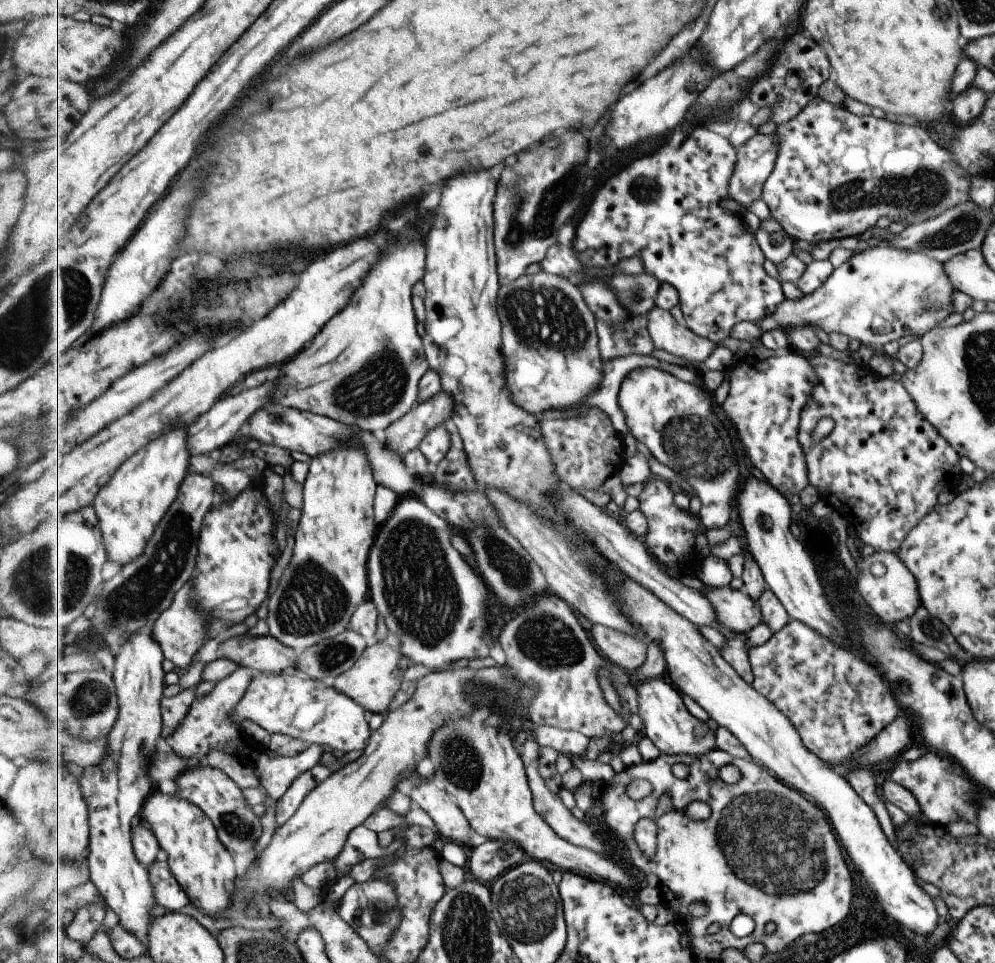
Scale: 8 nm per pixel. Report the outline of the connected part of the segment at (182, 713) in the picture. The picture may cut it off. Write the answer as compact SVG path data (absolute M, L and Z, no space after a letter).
M199 684L182 690L174 697L163 697L161 703L164 722L163 738L171 736L176 731L177 725L187 716L191 705L198 697L198 686Z

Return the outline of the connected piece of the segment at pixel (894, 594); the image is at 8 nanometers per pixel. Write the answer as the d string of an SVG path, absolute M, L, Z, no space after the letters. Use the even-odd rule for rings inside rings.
M874 551L867 558L860 556L855 564L857 569L857 582L855 582L857 592L862 596L865 604L871 608L872 615L879 622L893 625L901 620L909 620L914 615L915 609L921 606L915 579L895 553ZM875 562L881 562L881 566L885 568L885 572L881 576L873 576L869 571L869 566L875 564Z

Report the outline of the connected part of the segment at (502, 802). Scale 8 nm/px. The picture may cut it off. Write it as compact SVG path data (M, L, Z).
M481 712L477 716L446 723L434 734L428 755L434 766L436 785L456 799L479 840L511 841L532 859L551 862L583 876L608 880L635 897L637 891L632 887L633 881L621 866L609 862L590 848L571 844L547 824L534 807L534 792L521 753L513 746L513 740L507 730L503 730L503 725L485 726L482 724L483 715Z

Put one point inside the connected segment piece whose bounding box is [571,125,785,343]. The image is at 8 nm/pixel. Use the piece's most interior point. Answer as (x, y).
(665, 208)

